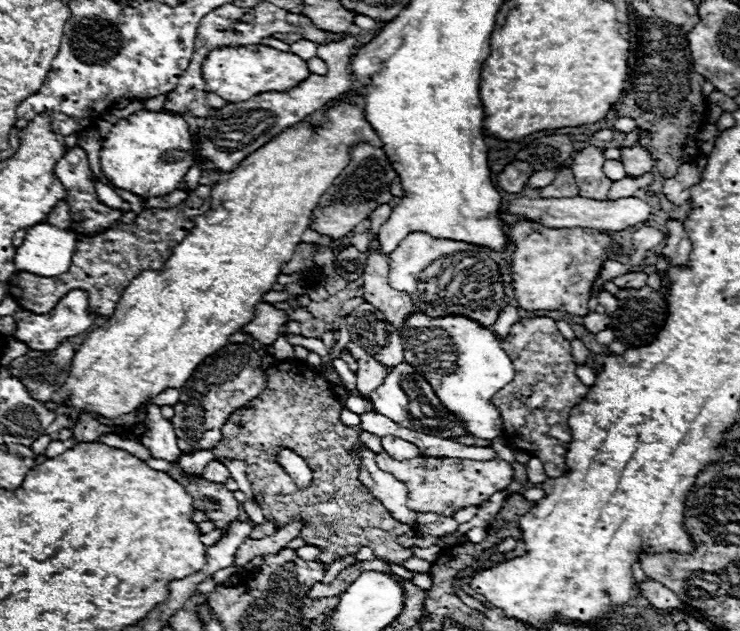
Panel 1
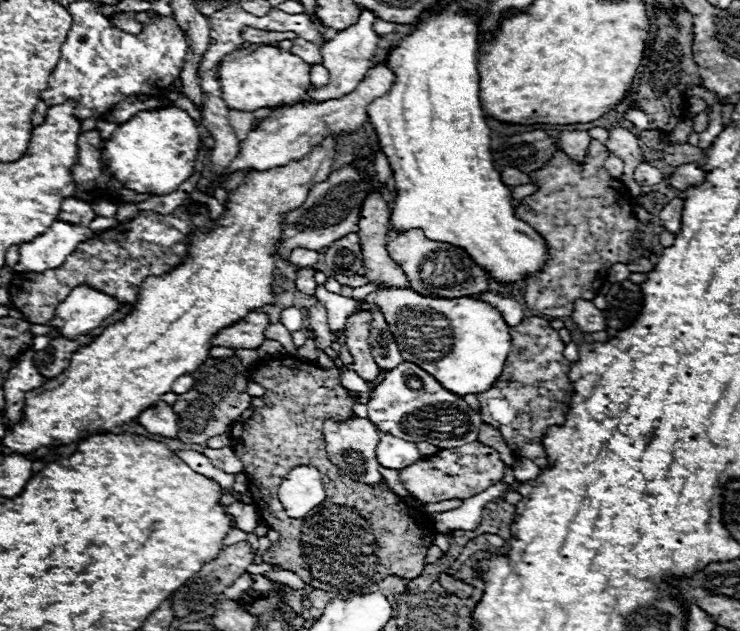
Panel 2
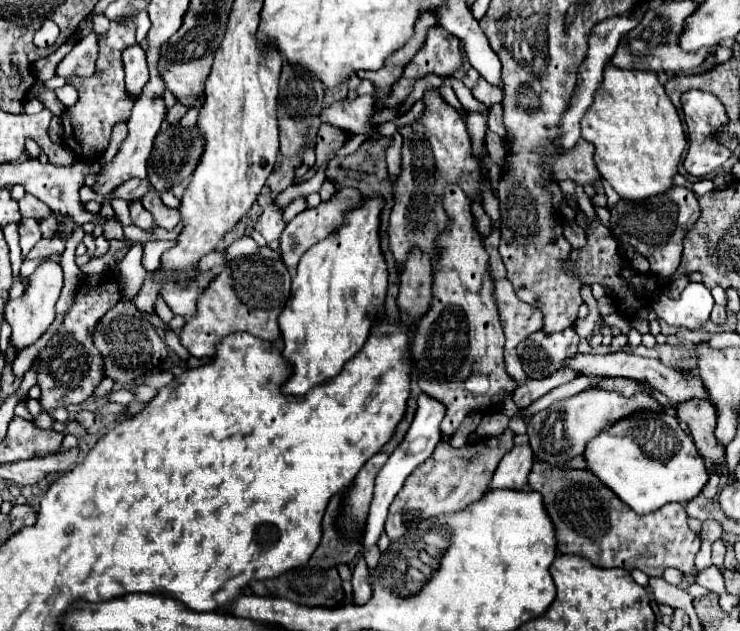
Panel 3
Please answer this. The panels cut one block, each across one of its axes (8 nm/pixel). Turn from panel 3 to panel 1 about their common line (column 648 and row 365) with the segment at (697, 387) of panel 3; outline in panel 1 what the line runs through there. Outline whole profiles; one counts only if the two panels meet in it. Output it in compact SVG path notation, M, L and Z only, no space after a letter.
M348 344L346 346L350 350L350 354L354 356L358 370L356 370L356 386L358 392L364 396L370 396L370 392L374 392L378 386L382 386L384 378L388 376L386 366L380 364L378 360L374 360L370 354L362 352L362 348L358 348L356 344Z

